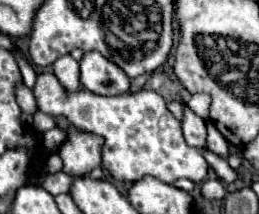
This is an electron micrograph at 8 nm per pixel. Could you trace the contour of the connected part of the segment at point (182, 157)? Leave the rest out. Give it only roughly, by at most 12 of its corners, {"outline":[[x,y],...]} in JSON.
{"outline":[[52,72],[40,112],[106,138],[116,180],[202,182],[204,148],[152,90],[66,94]]}

